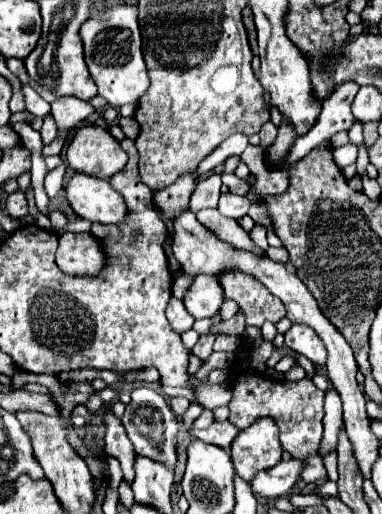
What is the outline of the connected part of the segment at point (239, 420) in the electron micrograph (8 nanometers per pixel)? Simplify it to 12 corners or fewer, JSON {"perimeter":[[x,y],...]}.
{"perimeter":[[230,375],[230,421],[244,429],[264,415],[280,427],[302,479],[326,479],[314,453],[322,437],[324,391],[308,377],[272,381]]}

